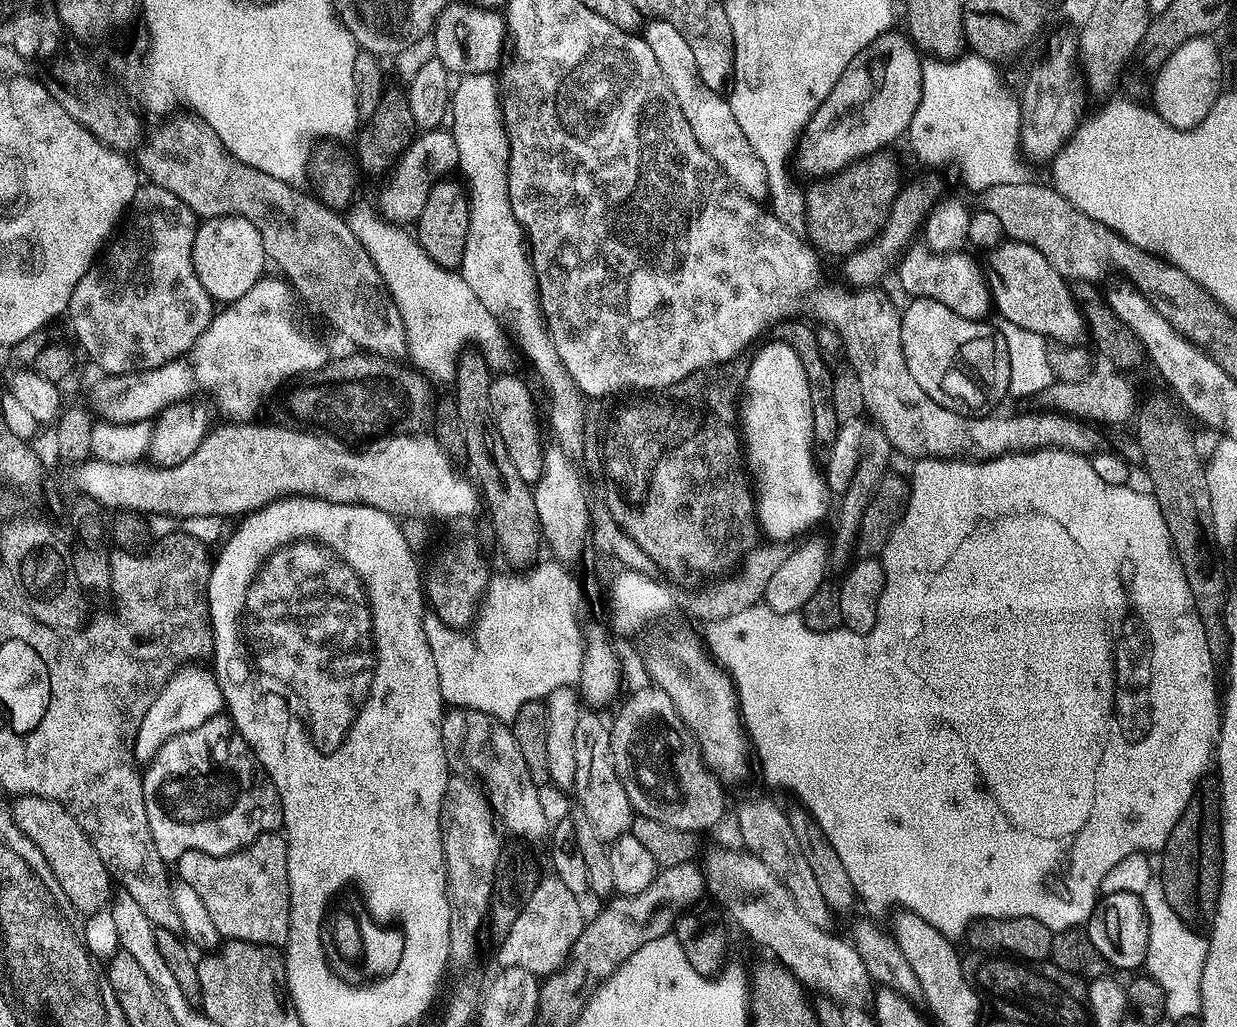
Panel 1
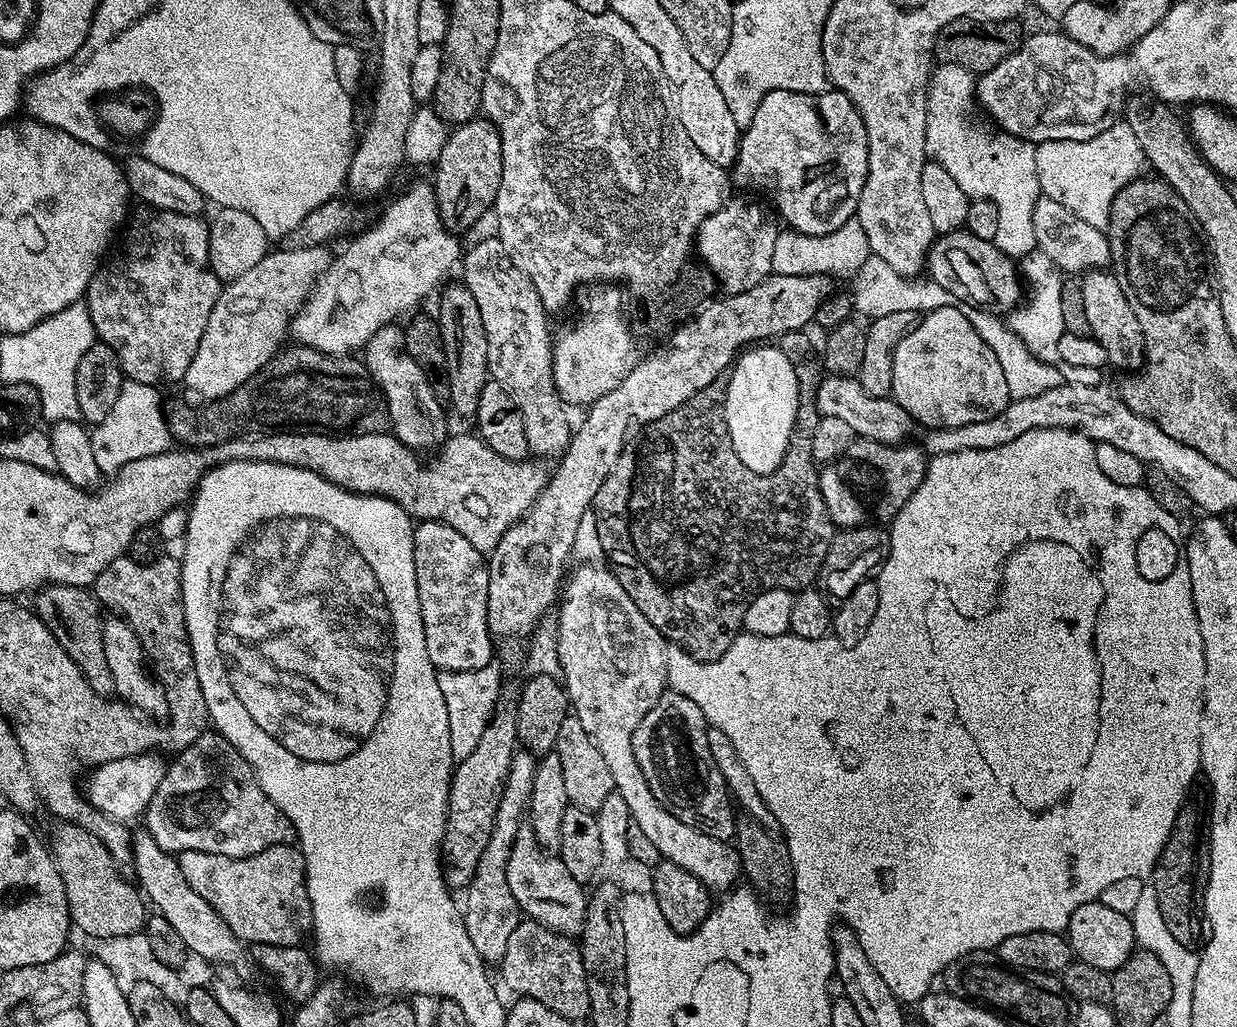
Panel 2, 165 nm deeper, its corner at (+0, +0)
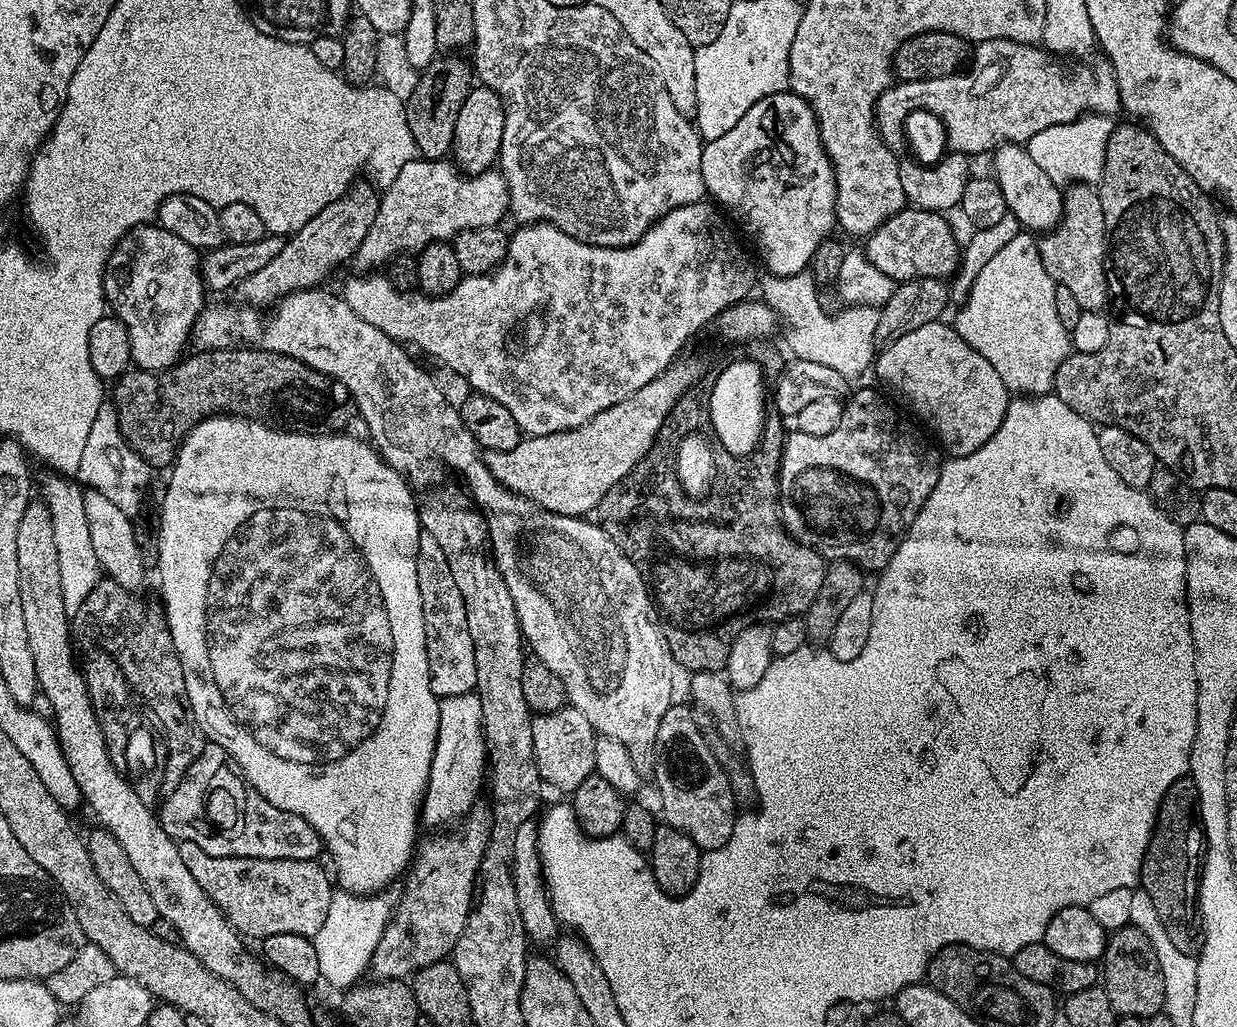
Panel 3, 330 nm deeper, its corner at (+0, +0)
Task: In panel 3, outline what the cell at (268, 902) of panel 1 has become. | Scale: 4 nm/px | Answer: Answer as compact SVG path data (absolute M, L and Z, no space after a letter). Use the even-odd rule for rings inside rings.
M185 840L179 841L178 854L182 854L182 863L190 870L194 882L198 882L202 890L206 890L208 897L224 911L233 928L245 937L263 938L274 934L298 934L311 938L318 934L318 930L322 930L322 922L326 922L326 914L330 910L334 891L334 880L329 869L327 872L320 865L319 859L267 860L266 858L215 856L206 854L202 846L194 846L194 842Z

